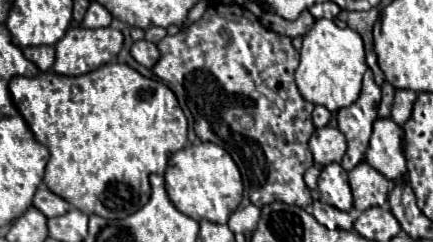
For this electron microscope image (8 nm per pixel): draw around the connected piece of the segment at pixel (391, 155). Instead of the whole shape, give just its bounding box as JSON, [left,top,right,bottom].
[365,119,407,179]

